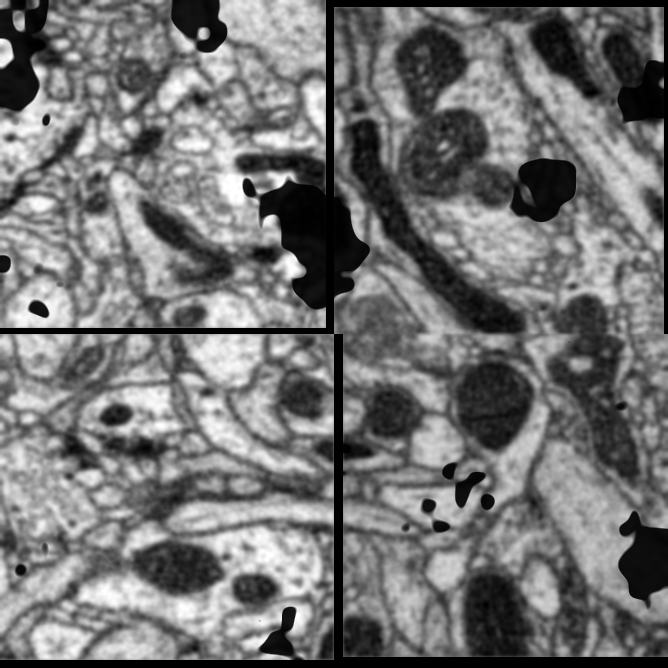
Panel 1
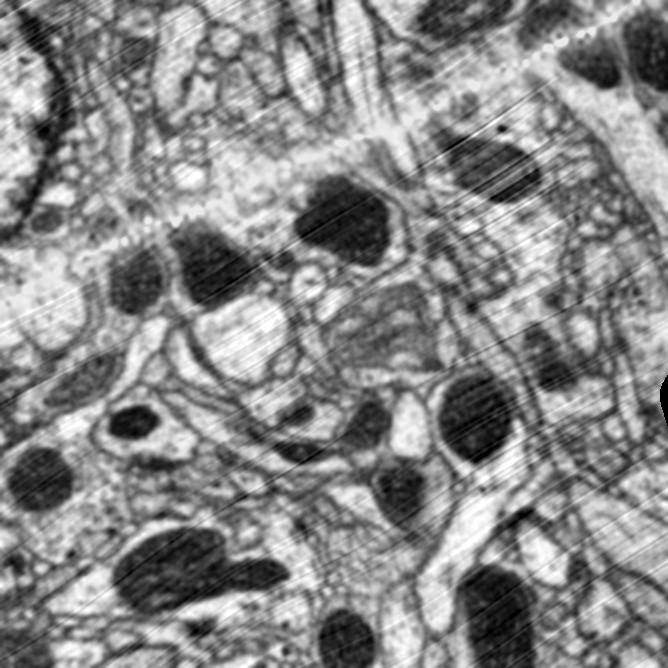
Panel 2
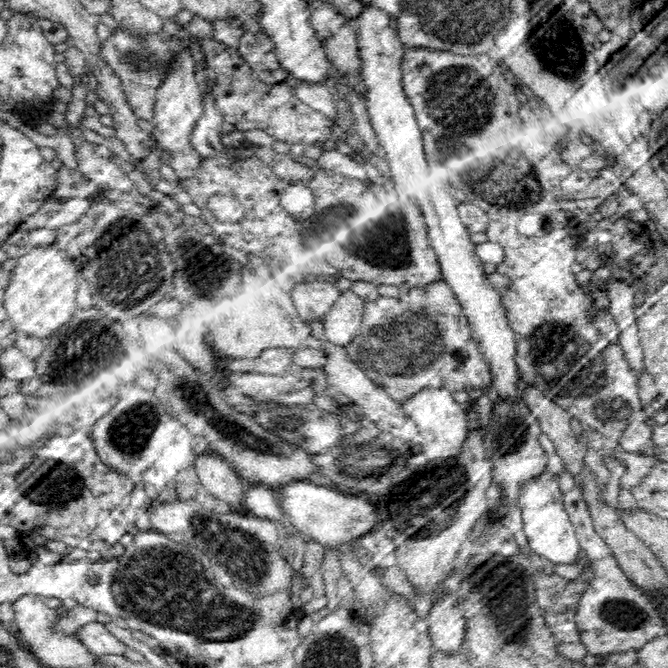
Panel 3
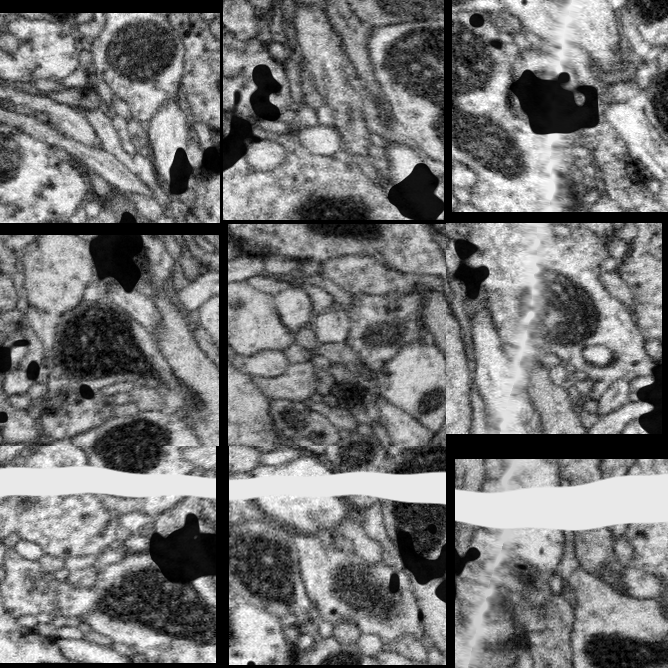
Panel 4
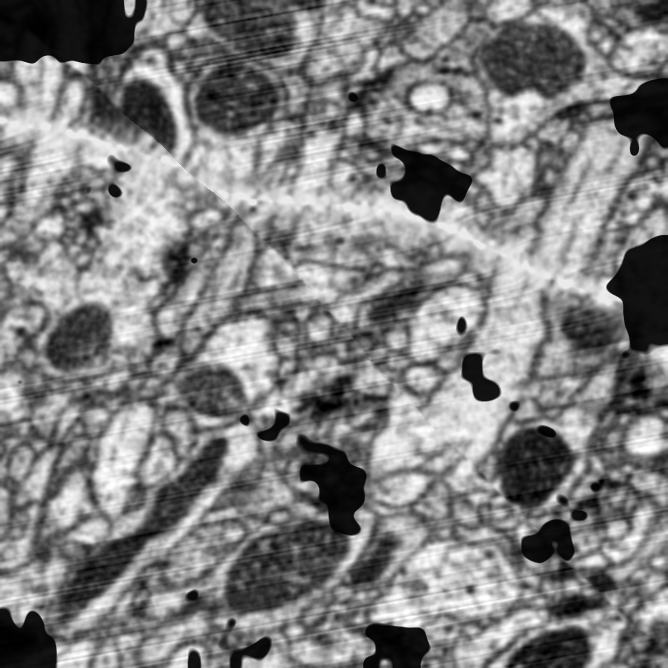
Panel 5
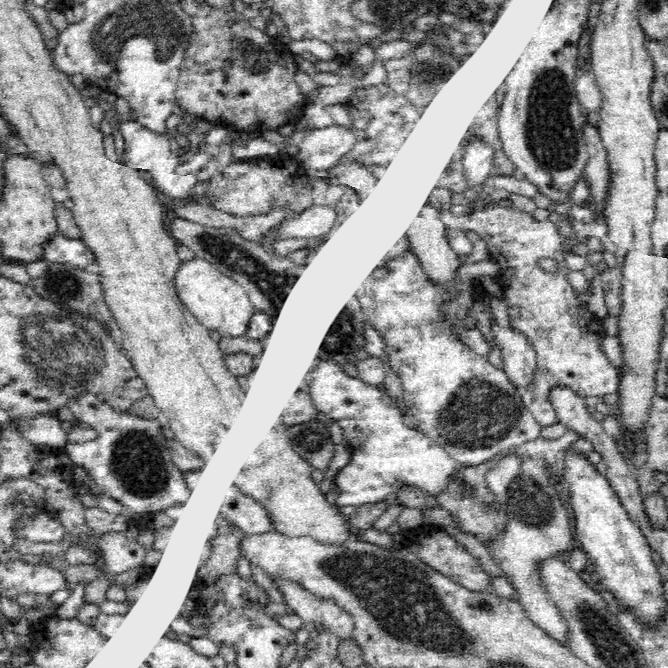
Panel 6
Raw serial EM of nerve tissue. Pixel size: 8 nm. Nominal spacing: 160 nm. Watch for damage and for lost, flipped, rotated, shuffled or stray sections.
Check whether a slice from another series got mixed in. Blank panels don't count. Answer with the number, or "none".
none

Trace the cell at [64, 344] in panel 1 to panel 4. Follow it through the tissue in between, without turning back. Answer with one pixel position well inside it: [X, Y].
[59, 267]

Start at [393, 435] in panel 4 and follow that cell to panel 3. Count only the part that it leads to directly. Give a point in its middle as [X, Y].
[345, 375]

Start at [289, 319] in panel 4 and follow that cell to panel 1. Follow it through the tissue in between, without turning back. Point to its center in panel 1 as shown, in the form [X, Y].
[290, 266]

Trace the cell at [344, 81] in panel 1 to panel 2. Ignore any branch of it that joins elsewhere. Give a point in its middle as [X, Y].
[234, 0]

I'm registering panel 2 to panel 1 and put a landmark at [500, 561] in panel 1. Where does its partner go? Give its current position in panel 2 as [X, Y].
[498, 565]

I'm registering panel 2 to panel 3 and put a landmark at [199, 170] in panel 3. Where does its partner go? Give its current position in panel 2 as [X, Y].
[188, 168]

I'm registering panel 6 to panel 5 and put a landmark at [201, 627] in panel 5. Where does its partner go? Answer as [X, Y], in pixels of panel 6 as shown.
[466, 650]

